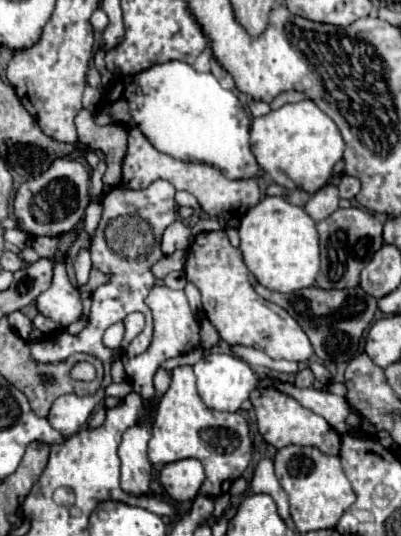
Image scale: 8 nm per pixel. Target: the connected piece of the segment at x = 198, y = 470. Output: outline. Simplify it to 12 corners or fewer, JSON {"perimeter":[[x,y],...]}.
{"perimeter":[[198,459],[174,461],[160,471],[176,501],[192,501],[206,475]]}

